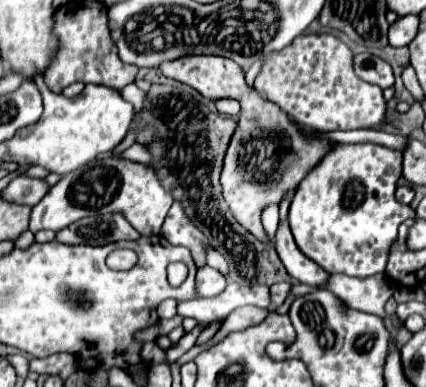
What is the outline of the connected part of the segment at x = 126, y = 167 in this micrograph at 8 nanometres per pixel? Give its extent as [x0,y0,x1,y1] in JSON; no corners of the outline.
[29,157,173,235]

